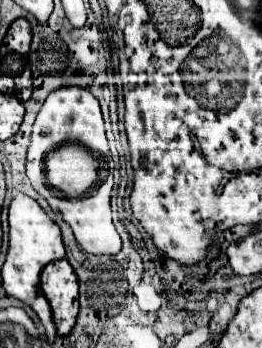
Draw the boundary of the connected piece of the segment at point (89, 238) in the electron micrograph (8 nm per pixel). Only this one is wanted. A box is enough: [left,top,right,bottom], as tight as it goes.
[39,176,121,254]

